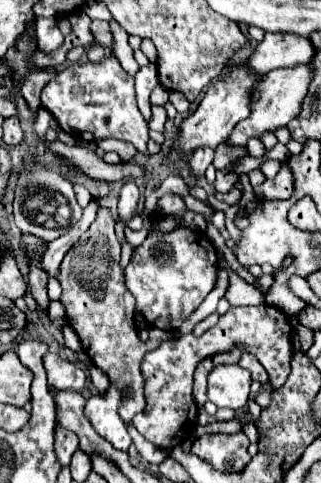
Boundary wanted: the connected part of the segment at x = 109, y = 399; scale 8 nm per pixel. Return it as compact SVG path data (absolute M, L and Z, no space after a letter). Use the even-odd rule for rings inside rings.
M110 386L106 394L90 396L86 402L86 416L92 422L98 436L108 440L116 450L128 450L130 436L126 432L126 424L118 416L120 392L118 388Z

